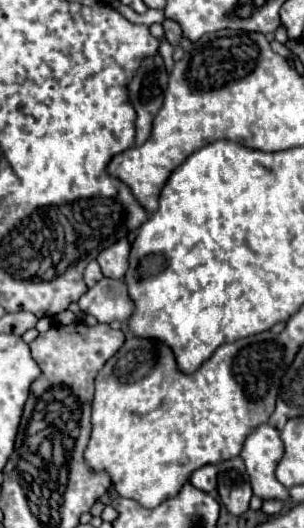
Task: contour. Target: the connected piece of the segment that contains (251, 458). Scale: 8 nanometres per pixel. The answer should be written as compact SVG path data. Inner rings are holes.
M264 423L258 425L246 439L240 457L246 463L254 495L262 499L286 499L288 489L274 477L274 469L284 455L284 443L278 429Z

